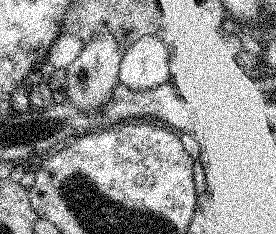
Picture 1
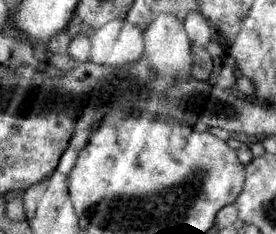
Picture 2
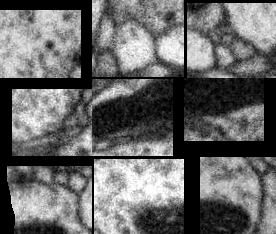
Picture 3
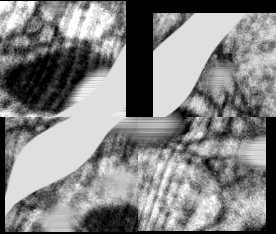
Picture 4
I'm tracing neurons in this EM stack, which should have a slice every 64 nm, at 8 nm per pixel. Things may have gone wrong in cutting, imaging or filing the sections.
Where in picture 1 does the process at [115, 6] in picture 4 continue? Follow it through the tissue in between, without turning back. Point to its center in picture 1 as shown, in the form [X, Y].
[142, 65]

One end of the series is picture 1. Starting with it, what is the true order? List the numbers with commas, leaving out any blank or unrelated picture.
1, 2, 3, 4

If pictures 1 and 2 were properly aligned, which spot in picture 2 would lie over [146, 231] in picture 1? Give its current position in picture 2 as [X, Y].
[125, 214]

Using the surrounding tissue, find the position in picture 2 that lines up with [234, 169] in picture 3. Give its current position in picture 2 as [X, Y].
[93, 162]

